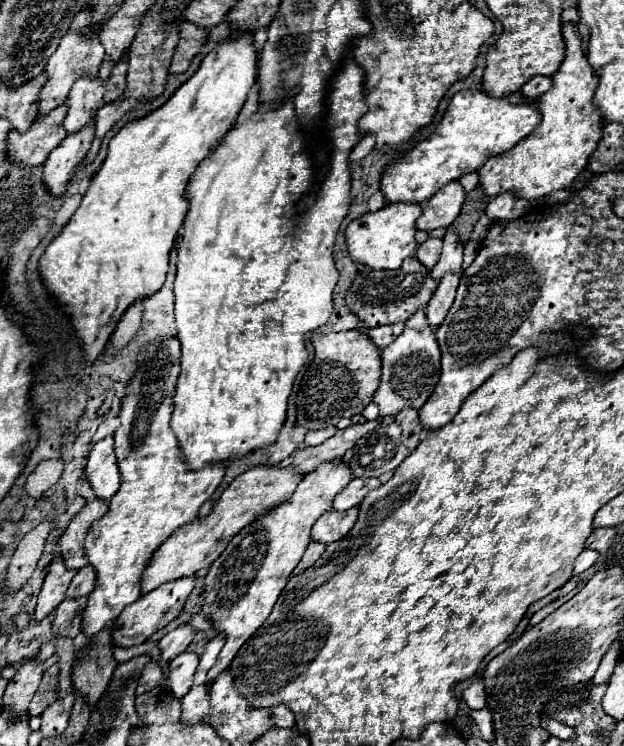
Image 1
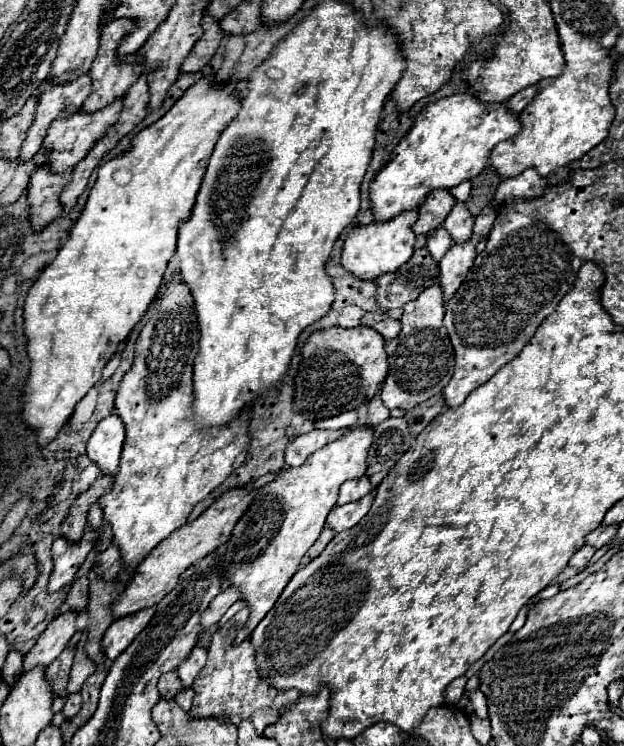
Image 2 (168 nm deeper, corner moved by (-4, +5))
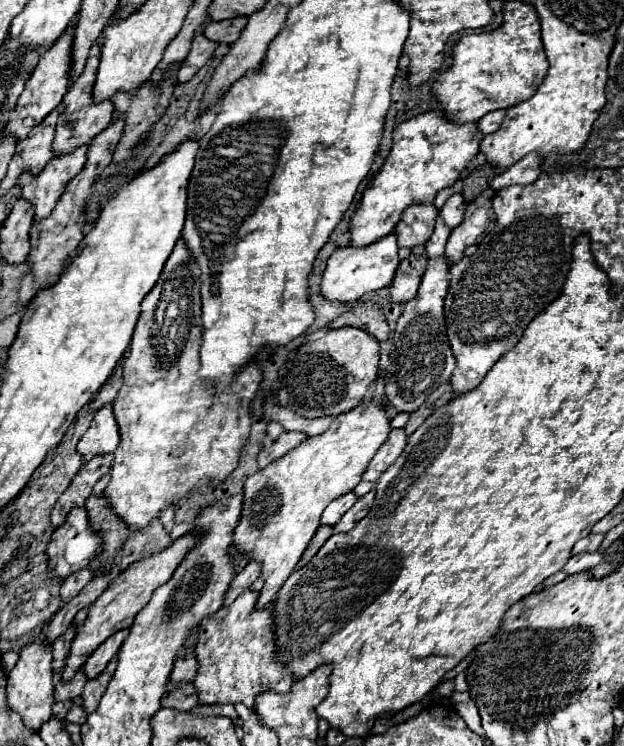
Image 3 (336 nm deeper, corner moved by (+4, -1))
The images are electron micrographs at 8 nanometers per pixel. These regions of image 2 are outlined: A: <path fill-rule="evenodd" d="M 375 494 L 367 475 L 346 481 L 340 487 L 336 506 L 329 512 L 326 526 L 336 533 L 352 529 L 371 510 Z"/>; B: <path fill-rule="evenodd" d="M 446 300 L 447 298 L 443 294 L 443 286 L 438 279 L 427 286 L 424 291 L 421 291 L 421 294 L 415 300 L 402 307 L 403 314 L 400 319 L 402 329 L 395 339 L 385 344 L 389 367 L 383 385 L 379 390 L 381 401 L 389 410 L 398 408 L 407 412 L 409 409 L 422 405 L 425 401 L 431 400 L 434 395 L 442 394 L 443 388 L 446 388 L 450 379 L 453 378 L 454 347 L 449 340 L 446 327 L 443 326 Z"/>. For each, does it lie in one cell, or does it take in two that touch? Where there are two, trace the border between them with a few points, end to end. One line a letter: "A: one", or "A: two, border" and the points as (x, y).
A: two, border (374, 489), (371, 489), (357, 500), (336, 506)
B: one

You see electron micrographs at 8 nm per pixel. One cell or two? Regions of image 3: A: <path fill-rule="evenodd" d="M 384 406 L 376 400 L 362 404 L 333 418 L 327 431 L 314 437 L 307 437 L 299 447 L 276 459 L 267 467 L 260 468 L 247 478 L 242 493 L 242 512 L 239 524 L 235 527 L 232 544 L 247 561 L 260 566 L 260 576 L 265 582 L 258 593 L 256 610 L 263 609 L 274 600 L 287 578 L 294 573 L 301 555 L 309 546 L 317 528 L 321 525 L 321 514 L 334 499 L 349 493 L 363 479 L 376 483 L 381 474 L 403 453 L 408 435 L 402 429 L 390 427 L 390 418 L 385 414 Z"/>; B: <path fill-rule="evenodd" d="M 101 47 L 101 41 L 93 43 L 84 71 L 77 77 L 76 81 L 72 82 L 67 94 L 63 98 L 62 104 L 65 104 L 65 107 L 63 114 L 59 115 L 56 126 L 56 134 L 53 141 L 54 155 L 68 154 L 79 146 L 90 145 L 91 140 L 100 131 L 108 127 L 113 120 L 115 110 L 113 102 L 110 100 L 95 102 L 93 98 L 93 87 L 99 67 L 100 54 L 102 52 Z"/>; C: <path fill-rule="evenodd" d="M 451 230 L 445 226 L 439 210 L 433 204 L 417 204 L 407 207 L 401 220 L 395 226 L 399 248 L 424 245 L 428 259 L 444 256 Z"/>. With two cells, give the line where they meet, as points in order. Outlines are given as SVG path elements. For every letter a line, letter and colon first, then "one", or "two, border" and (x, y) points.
A: two, border (391, 427), (388, 435), (376, 449), (363, 471), (362, 478)
B: one
C: two, border (438, 215), (433, 229), (426, 243)

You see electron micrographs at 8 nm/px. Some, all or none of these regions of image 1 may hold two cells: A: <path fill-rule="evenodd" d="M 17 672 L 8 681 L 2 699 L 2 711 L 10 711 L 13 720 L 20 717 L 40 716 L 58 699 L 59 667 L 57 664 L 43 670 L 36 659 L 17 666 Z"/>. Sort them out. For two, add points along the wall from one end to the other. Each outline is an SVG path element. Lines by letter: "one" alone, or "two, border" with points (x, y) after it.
A: two, border (44, 670), (36, 690), (28, 703), (28, 715)

